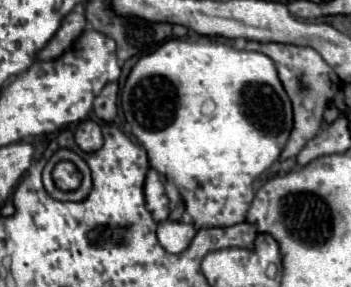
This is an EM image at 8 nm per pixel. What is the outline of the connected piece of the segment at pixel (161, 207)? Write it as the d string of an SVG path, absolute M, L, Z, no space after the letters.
M149 172L147 174L147 184L145 184L145 202L147 202L147 210L153 214L153 218L157 222L167 220L169 216L169 198L165 194L163 188L163 180L157 176L157 172Z

